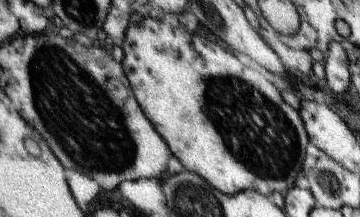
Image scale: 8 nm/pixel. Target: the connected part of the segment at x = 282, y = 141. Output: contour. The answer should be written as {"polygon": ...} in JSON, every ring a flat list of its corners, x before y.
{"polygon":[[152,17,144,19,140,25,130,23,125,35,122,67,129,87,144,115,152,121,162,139,170,141,169,148,188,171,195,174,198,171,212,187,229,196,245,190,257,190,270,196,272,191,288,191,294,185,302,171,309,137,306,137,298,111,284,103,278,89,258,69,244,64,214,41,196,33,188,33,186,37,186,31,174,31,168,23]]}

